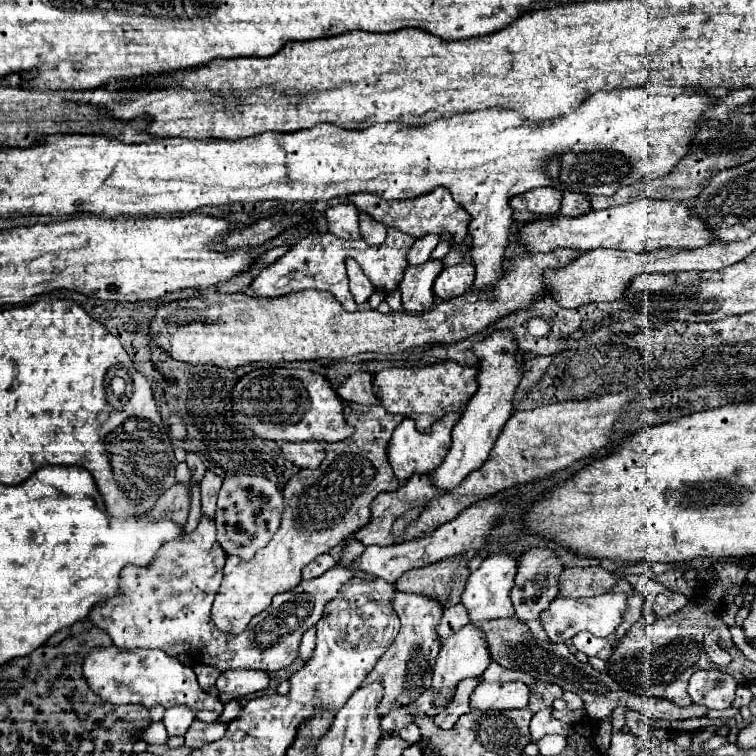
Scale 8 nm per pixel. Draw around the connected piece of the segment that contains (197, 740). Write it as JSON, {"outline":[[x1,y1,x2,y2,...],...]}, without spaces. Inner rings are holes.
{"outline":[[196,721,192,723,192,727,186,731,184,735,184,747,190,749,200,749,206,743,214,743,218,739,222,739,226,733,226,725,224,723,204,723,204,721]]}

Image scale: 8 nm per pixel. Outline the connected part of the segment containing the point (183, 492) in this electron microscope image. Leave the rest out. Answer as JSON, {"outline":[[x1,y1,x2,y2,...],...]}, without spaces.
{"outline":[[180,483,170,487,154,505,152,509,152,519,162,519,170,517,174,523,184,525,188,519,188,509,190,509,190,499,188,499,188,489]]}

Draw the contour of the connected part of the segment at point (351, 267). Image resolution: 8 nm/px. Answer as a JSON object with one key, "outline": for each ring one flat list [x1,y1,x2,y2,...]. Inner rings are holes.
{"outline":[[346,259,346,267,348,267,348,277,350,277,350,293,354,295,354,301,358,305,362,305,374,293,374,287,368,281,368,277,360,271,360,267,354,259]]}

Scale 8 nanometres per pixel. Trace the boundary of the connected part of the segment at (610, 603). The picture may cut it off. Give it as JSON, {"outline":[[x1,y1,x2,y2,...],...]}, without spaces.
{"outline":[[604,593,598,597,584,597,584,599,566,599,556,597,548,609,540,613,540,621,548,637,556,641,572,639,580,631,588,631,596,637,610,637,614,635,616,627,622,623,622,613,626,609,626,593]]}

